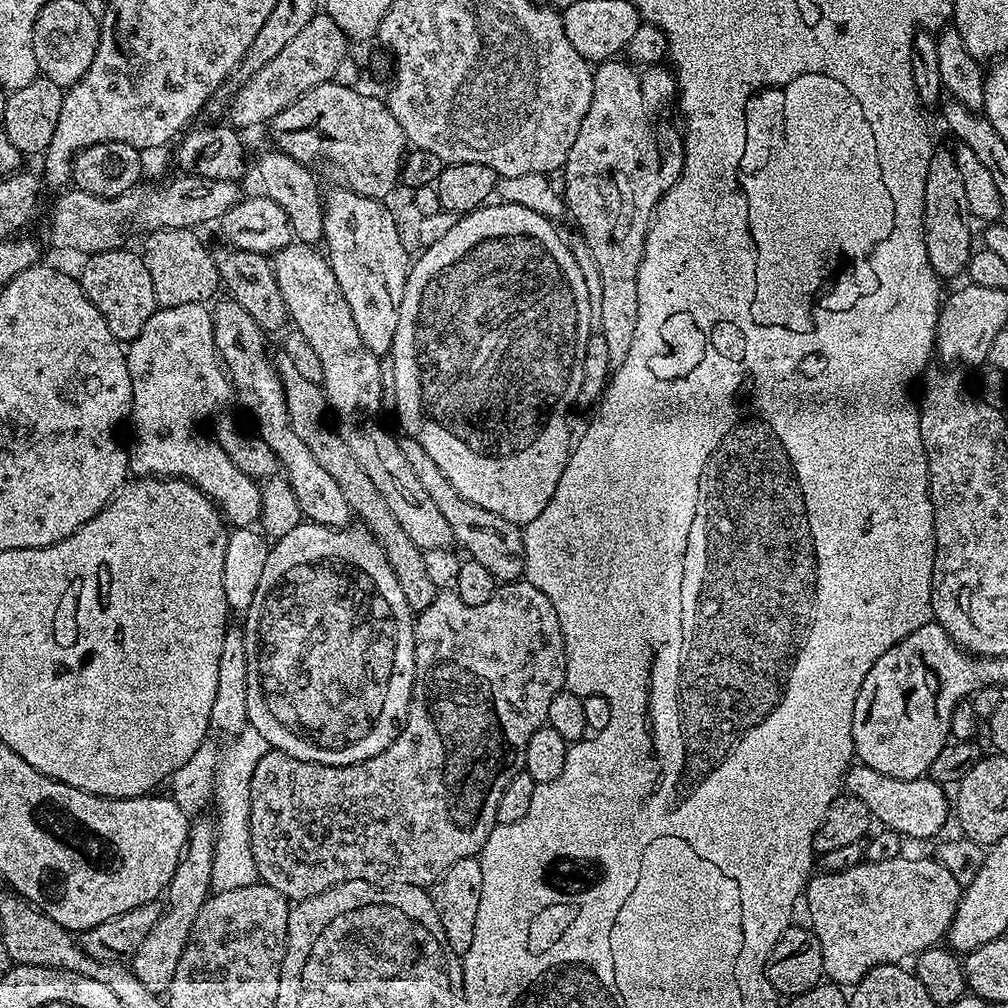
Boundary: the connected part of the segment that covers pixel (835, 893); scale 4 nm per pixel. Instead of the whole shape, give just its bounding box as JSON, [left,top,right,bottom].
[806,854,962,986]

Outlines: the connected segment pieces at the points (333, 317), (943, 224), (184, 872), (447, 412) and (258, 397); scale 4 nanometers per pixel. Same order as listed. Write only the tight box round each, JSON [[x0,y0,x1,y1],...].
[[271,242,454,549],[924,147,974,278],[130,819,216,994],[390,202,594,526],[211,298,354,528]]

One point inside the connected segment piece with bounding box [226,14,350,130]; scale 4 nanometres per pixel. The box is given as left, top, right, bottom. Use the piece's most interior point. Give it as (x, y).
(310, 58)

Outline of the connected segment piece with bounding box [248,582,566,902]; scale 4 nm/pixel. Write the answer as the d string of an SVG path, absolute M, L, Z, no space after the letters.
M504 582L499 585L494 594L494 598L490 598L482 606L466 606L466 602L462 602L462 598L458 598L458 594L454 590L437 591L434 602L430 602L430 606L426 606L426 610L422 610L414 620L412 625L414 630L414 682L412 683L412 701L408 707L408 717L404 723L400 733L397 734L395 742L386 750L382 750L374 758L366 758L357 764L315 764L309 760L299 760L293 756L288 756L285 752L269 750L262 759L254 766L254 774L250 778L250 850L254 858L254 866L256 867L257 877L263 883L274 886L274 890L278 890L278 894L282 894L289 900L295 902L298 900L309 900L318 894L322 894L326 890L330 890L339 884L349 884L351 880L361 880L367 884L377 886L399 886L401 884L409 884L415 888L427 889L436 883L442 874L446 874L446 870L450 870L450 866L454 866L454 862L462 862L462 858L470 858L476 856L482 849L484 843L493 828L496 827L496 815L498 814L498 802L502 798L502 790L506 790L506 786L510 786L510 778L514 778L520 772L524 771L524 763L526 762L526 746L530 746L530 738L534 738L534 734L539 728L545 727L548 723L548 715L550 714L550 701L554 699L554 694L565 691L566 685L566 642L562 638L562 626L558 622L558 614L554 610L554 606L550 606L550 598L546 598L546 594L542 594L542 590L538 590L533 584L527 582Z

